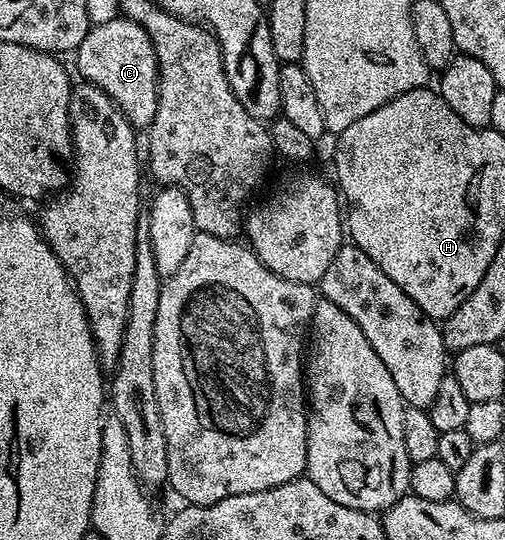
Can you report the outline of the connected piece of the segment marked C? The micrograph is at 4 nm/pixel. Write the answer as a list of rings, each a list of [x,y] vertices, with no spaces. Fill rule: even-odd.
[[[116,17],[90,26],[87,37],[77,46],[77,71],[86,83],[94,83],[125,114],[135,129],[147,129],[157,112],[157,54],[151,37],[135,21]]]

